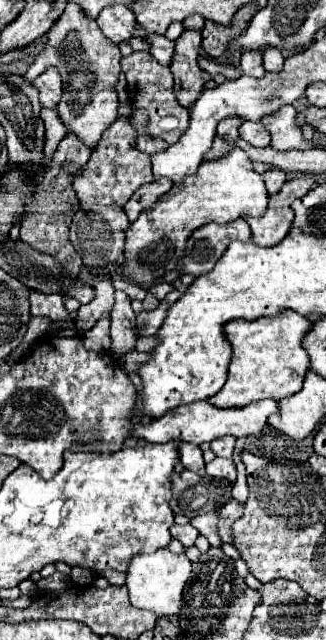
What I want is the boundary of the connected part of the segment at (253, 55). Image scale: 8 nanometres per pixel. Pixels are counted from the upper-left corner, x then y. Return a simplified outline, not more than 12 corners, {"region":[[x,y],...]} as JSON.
{"region":[[243,52],[243,74],[261,78],[267,74],[261,52]]}

